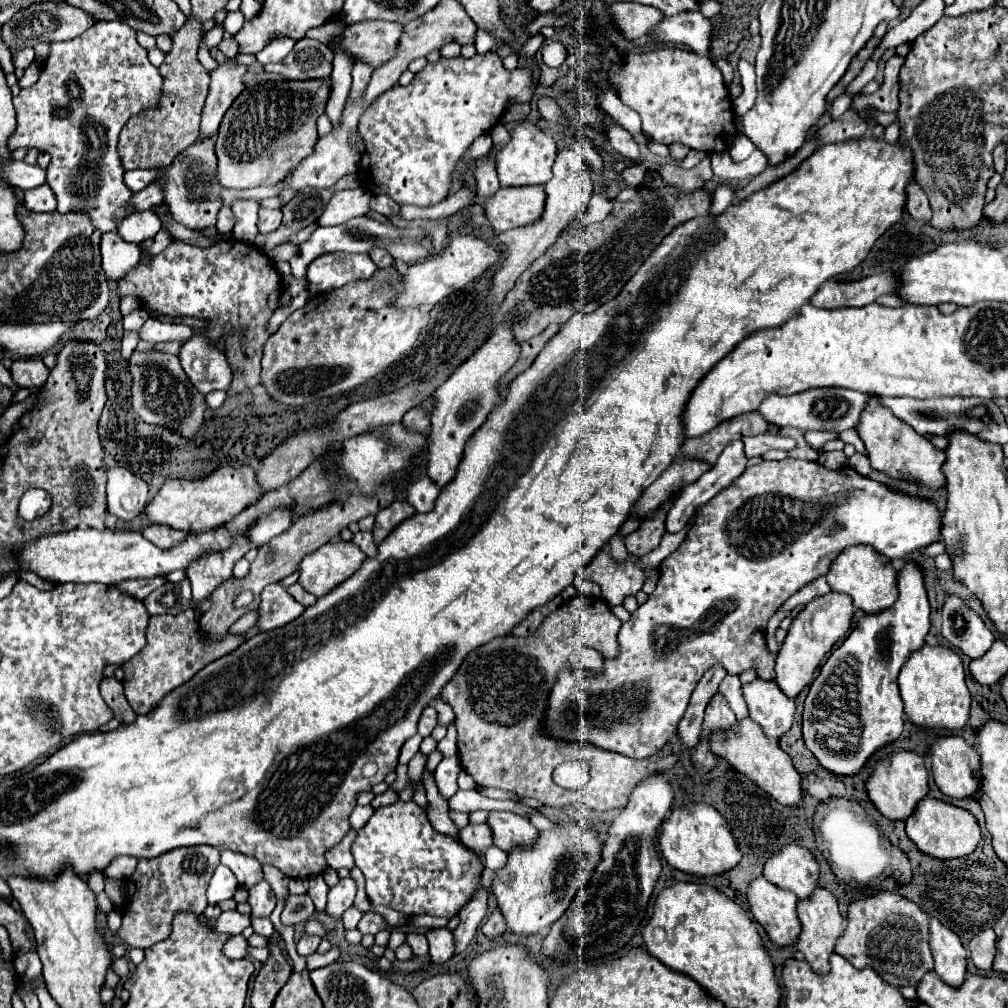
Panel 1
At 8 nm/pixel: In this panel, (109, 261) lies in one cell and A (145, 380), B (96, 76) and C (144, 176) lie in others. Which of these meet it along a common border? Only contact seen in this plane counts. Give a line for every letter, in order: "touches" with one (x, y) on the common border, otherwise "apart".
A: apart
B: touches (107, 231)
C: apart

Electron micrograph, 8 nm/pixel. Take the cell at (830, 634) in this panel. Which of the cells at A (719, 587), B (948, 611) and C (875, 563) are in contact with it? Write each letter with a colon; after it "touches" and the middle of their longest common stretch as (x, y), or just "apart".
A: touches (774, 666)
B: apart
C: touches (849, 595)

